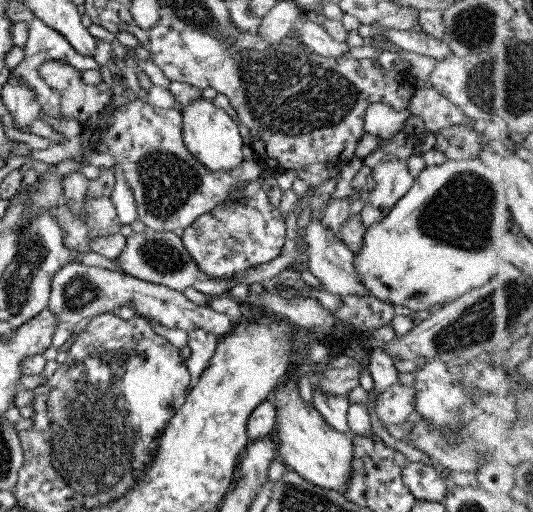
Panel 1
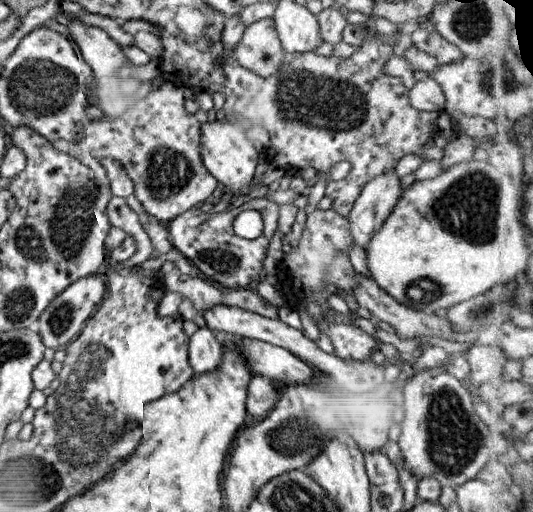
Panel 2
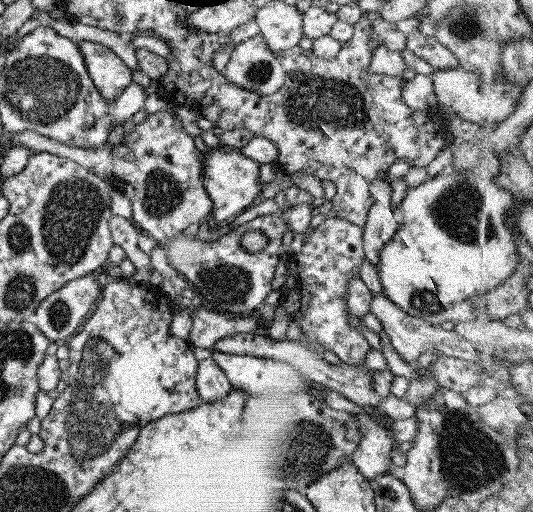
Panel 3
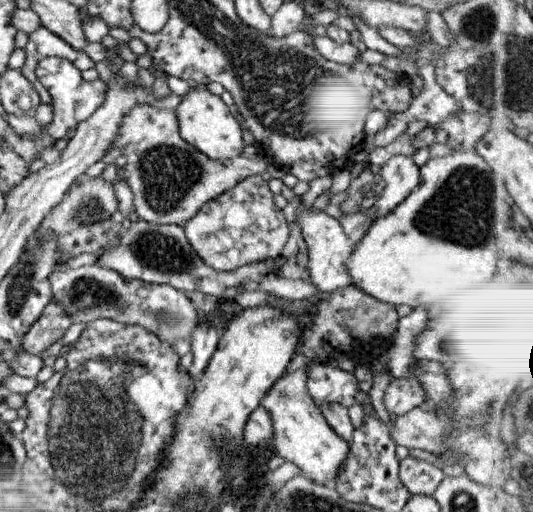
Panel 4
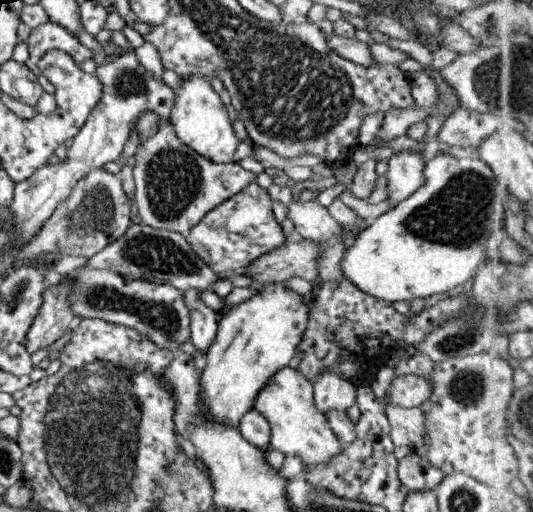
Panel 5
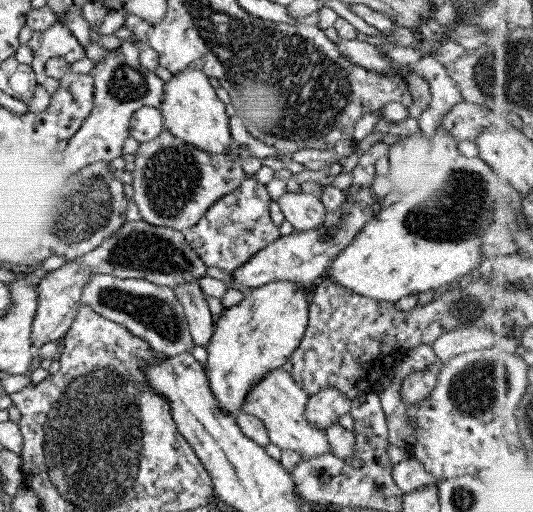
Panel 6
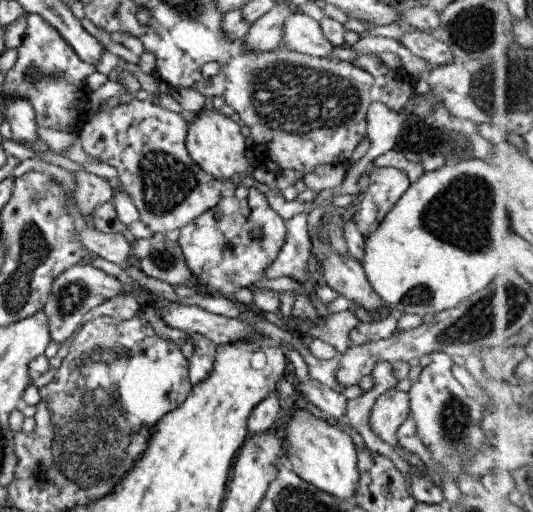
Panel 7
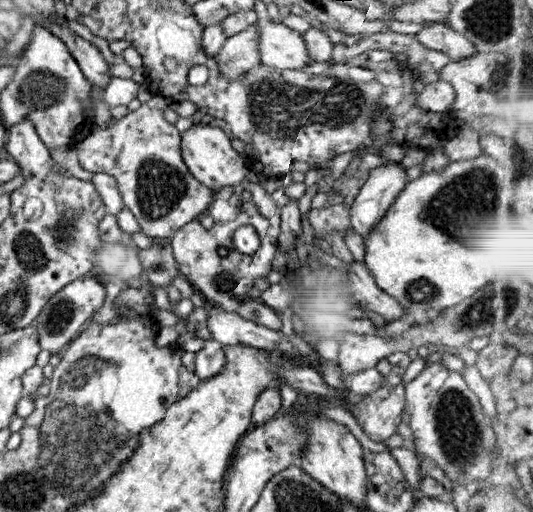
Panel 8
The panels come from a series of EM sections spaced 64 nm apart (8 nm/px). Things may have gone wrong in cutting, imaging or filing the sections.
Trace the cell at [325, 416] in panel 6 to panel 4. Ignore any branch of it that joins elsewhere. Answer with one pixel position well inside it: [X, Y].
[327, 385]

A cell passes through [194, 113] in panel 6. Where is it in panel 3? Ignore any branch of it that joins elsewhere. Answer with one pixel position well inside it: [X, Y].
[232, 180]

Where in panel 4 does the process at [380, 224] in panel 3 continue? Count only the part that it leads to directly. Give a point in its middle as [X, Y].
[401, 176]

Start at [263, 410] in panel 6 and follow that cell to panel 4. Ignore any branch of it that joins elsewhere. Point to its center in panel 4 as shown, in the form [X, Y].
[301, 434]

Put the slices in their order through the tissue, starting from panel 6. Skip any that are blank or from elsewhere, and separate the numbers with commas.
6, 5, 4, 1, 7, 8, 2, 3

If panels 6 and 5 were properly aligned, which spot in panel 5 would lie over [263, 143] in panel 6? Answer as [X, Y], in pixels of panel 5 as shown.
[264, 146]

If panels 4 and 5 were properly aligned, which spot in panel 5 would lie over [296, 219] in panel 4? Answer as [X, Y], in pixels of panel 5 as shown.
[296, 222]

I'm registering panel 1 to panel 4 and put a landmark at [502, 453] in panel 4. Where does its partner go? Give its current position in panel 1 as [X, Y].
[508, 458]

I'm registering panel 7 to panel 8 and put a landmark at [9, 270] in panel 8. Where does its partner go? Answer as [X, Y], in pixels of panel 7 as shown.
[9, 258]

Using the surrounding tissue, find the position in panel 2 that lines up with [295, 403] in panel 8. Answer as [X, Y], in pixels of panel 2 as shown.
[293, 398]

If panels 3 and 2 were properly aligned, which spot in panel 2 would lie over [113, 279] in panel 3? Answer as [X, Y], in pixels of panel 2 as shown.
[111, 262]

